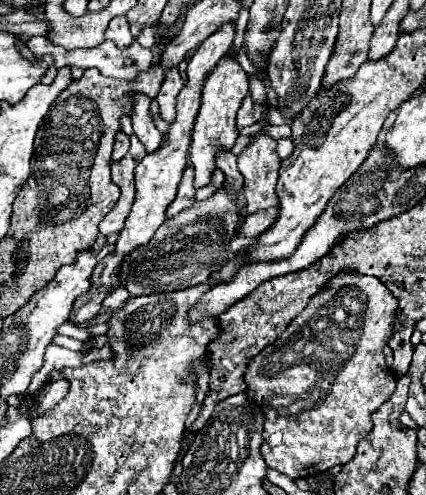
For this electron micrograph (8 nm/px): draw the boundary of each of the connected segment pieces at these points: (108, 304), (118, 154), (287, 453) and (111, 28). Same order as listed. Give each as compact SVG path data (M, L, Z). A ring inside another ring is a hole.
M119 288L117 292L113 292L113 294L109 294L105 300L103 300L103 308L111 308L111 310L115 310L115 308L119 308L119 306L123 306L123 302L129 298L129 294L127 294L127 290L123 290L123 288Z
M119 132L119 134L115 136L113 160L119 160L119 158L123 158L123 156L127 154L127 150L129 150L129 136L127 136L127 134L123 134L123 132Z
M341 270L321 288L307 306L289 322L285 332L255 358L245 370L247 398L257 404L265 416L261 456L269 468L289 478L311 478L337 464L347 464L361 438L371 432L371 414L393 394L397 378L385 364L383 348L395 332L397 298L375 276ZM327 324L337 324L339 334L349 334L349 352L339 352L327 332Z
M115 16L111 18L107 30L105 30L105 38L113 40L119 48L127 48L133 44L133 34L129 32L129 22L125 16Z

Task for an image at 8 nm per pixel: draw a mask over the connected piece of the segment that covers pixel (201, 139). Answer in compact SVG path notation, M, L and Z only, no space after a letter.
M227 52L217 66L207 74L207 78L203 80L203 88L201 88L201 108L195 120L195 128L193 128L193 142L191 142L191 150L189 150L189 162L195 168L195 186L205 186L211 180L211 172L215 170L215 152L219 148L229 150L235 140L237 140L237 128L235 128L235 114L243 102L247 94L247 74L245 70L239 66L237 58Z

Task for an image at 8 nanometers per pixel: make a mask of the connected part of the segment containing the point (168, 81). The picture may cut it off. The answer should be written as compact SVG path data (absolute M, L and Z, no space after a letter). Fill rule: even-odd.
M175 66L167 68L165 80L163 80L161 90L155 98L159 102L159 112L165 122L171 122L171 118L175 118L175 98L181 88L183 88L183 80L179 76L179 70Z

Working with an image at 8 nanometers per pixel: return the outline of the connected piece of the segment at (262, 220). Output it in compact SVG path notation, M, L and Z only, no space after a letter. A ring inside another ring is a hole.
M265 208L265 210L257 210L253 214L247 214L245 220L241 222L237 236L245 236L245 238L257 238L263 230L267 230L267 226L271 226L271 222L275 222L277 218L277 208Z

